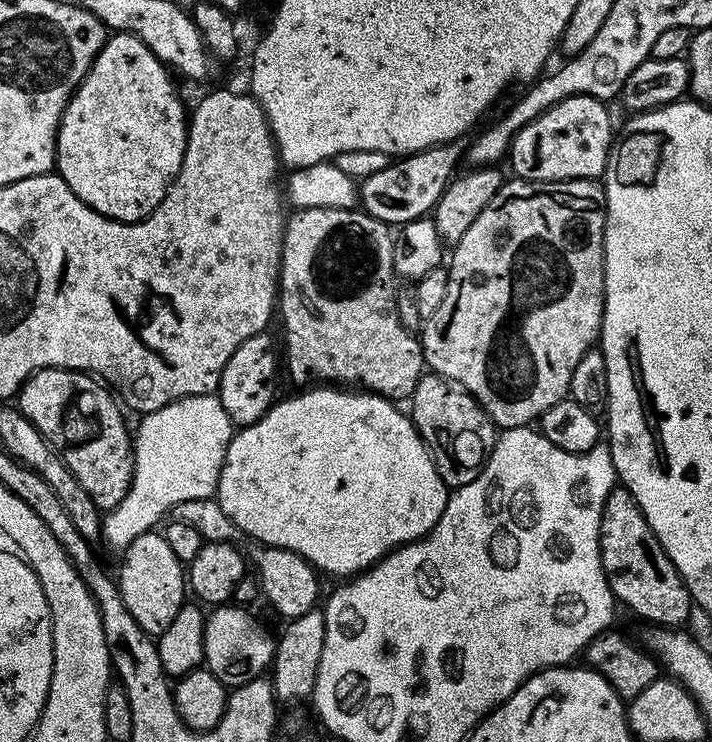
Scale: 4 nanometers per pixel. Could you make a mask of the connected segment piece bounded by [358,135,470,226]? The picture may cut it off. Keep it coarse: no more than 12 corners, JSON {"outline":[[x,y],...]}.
{"outline":[[469,137],[393,159],[359,181],[359,207],[389,226],[427,217]]}

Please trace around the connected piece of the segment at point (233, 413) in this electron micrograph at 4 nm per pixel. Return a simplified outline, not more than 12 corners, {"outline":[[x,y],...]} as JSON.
{"outline":[[262,331],[234,350],[218,395],[233,425],[277,395],[276,344]]}

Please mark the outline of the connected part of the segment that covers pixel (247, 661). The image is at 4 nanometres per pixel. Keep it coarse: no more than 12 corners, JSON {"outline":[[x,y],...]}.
{"outline":[[244,606],[204,622],[204,664],[225,686],[269,671],[274,640]]}

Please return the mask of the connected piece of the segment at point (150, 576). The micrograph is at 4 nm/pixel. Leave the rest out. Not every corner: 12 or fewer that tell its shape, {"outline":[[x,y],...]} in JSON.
{"outline":[[156,530],[123,551],[122,602],[158,638],[186,603],[185,565]]}

